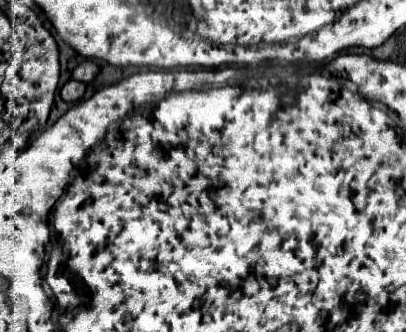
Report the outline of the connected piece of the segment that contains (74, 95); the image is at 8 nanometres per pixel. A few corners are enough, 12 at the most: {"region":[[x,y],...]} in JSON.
{"region":[[67,81],[61,89],[65,103],[77,103],[85,95],[85,85]]}

